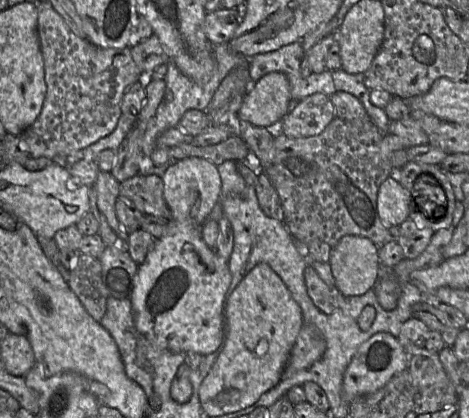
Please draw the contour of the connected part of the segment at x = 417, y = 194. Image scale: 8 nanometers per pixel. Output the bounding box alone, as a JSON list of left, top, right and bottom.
[413,177,447,222]

